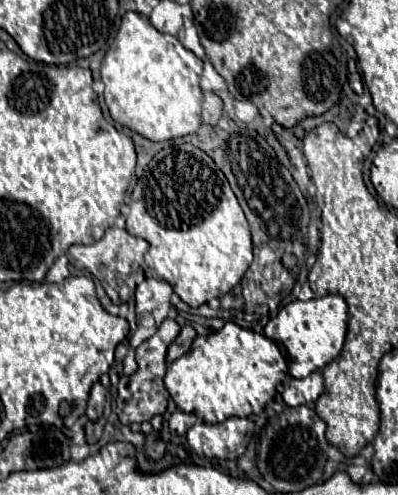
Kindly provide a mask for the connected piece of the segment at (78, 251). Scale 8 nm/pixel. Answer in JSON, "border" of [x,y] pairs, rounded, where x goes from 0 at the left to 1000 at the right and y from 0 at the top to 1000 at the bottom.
{"border":[[[304,432],[291,438],[291,446],[276,463],[266,463],[261,479],[231,495],[181,495],[166,511],[171,527],[191,539],[191,543],[221,543],[266,584],[271,600],[302,616],[332,604],[347,564],[357,564],[362,552],[362,511],[372,507],[372,491],[352,479],[337,479],[317,467],[317,438]]]}

